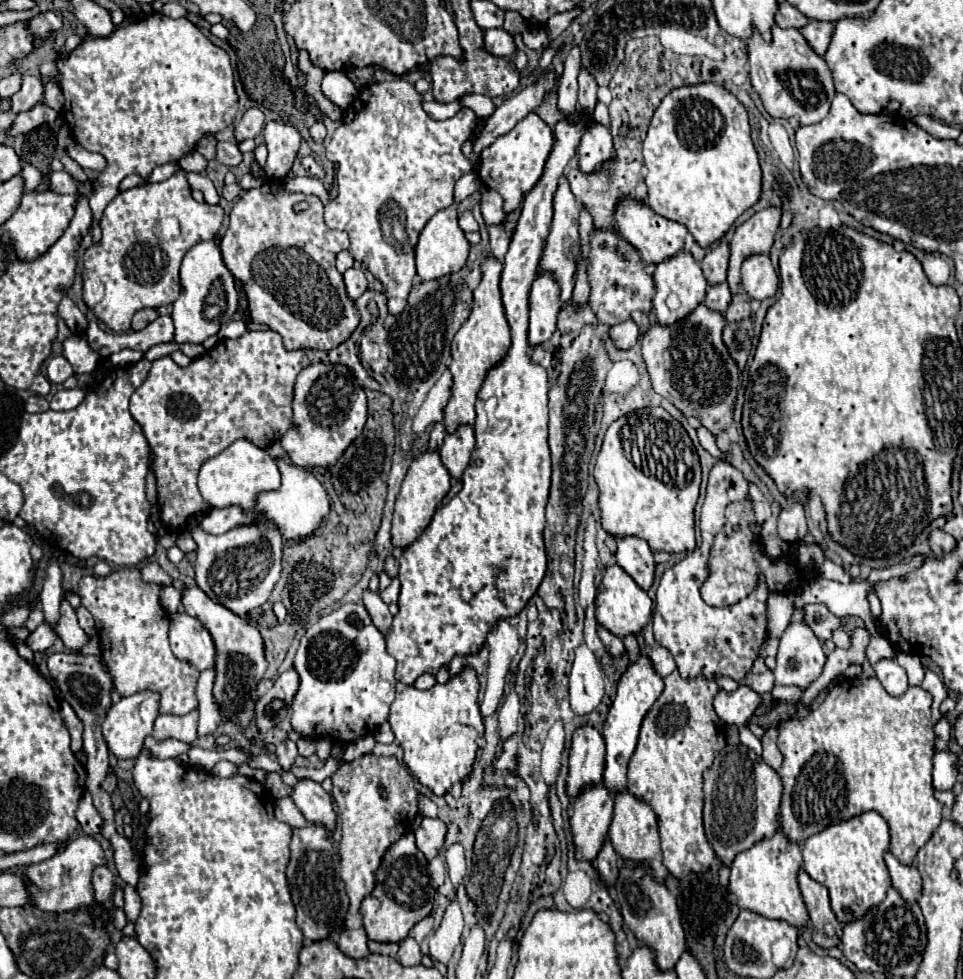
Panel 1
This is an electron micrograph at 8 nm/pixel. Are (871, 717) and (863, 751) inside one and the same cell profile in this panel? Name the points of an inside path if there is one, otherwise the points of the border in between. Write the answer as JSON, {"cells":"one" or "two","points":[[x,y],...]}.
{"cells":"one","points":[[870,735]]}

